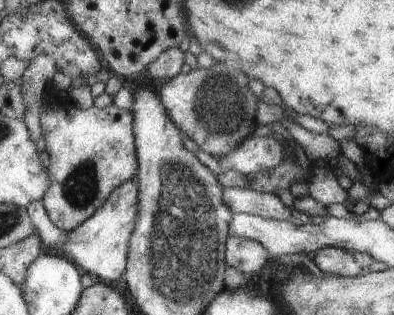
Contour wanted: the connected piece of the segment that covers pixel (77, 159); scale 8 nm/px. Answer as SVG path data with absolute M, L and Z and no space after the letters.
M51 84L41 95L41 105L39 105L39 125L45 141L45 150L49 155L46 172L47 177L50 177L50 185L47 185L39 206L47 213L51 224L63 232L71 231L79 223L86 221L115 188L125 181L135 180L138 171L131 111L118 109L112 104L103 109L91 105L82 110L69 101L68 97L63 97Z

